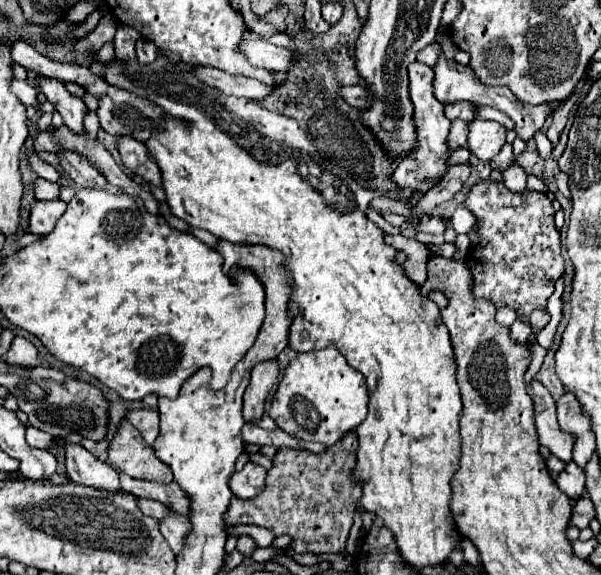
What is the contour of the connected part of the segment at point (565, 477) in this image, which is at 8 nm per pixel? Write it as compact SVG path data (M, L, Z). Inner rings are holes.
M569 462L565 472L561 472L555 482L559 490L565 492L571 500L581 498L585 494L585 470L575 466L575 462Z

